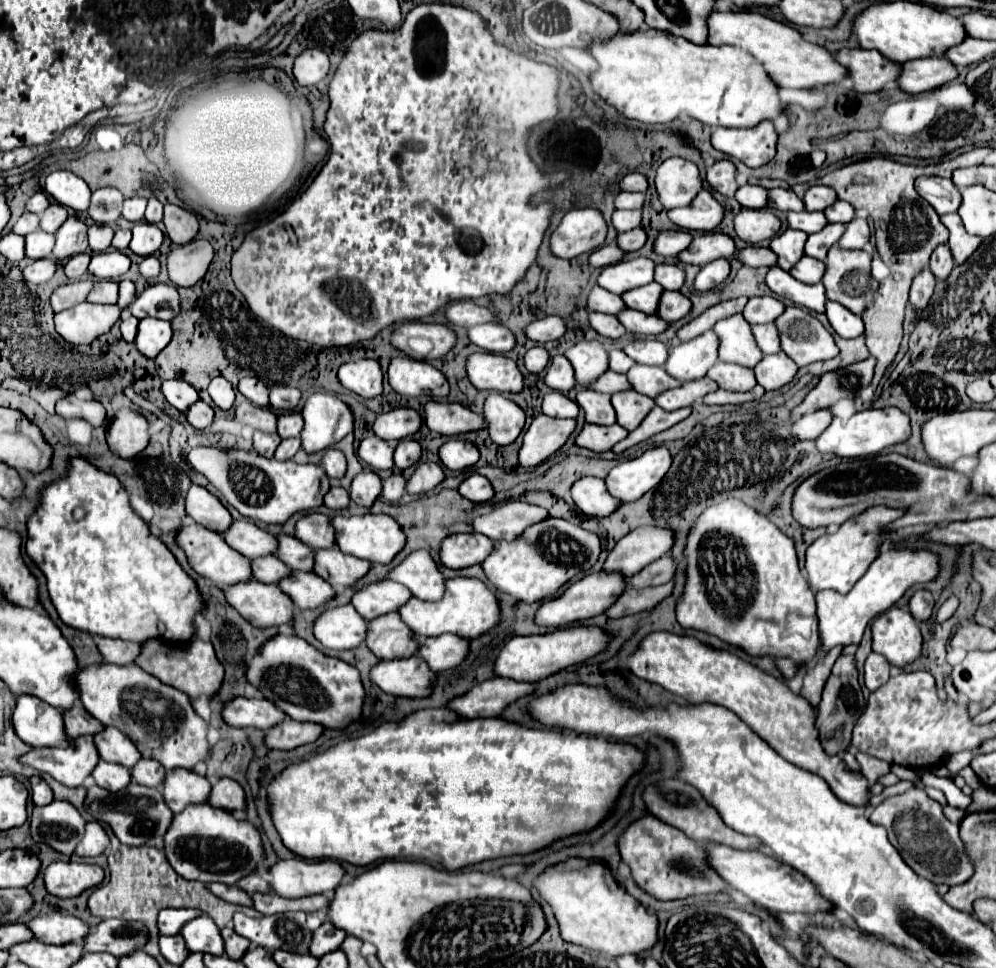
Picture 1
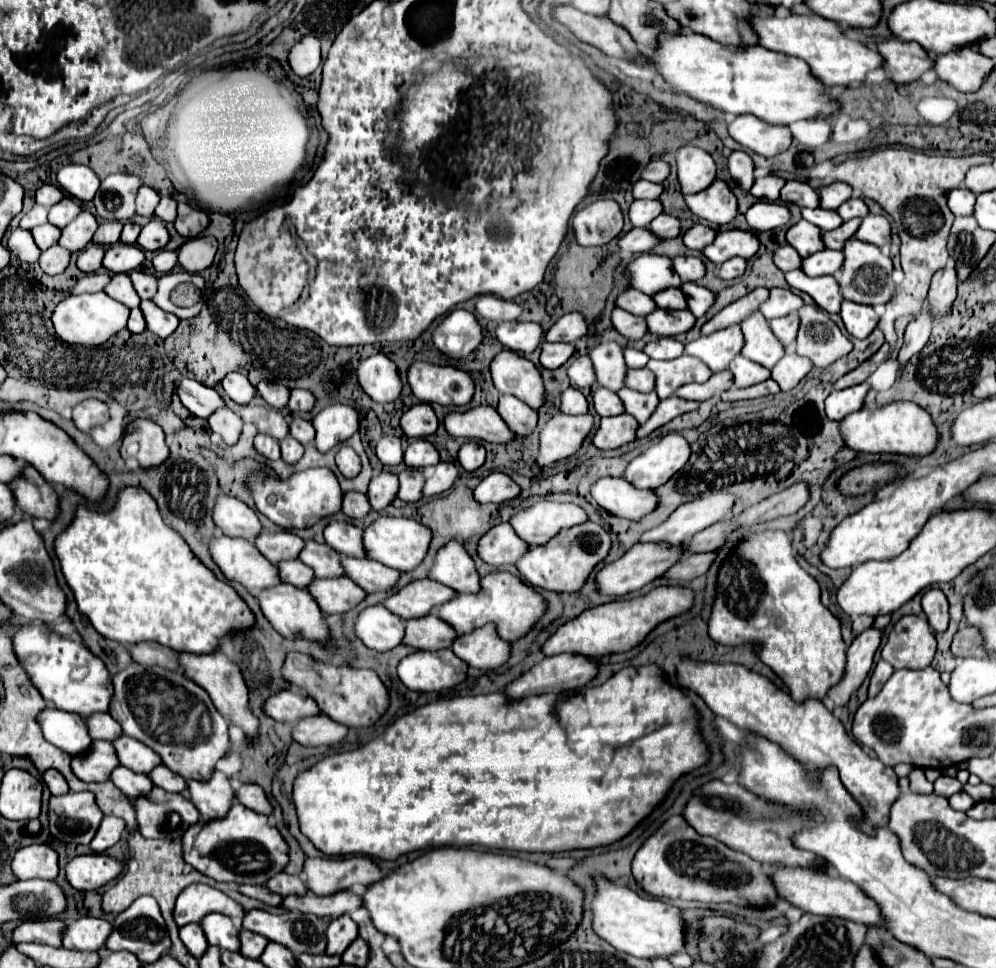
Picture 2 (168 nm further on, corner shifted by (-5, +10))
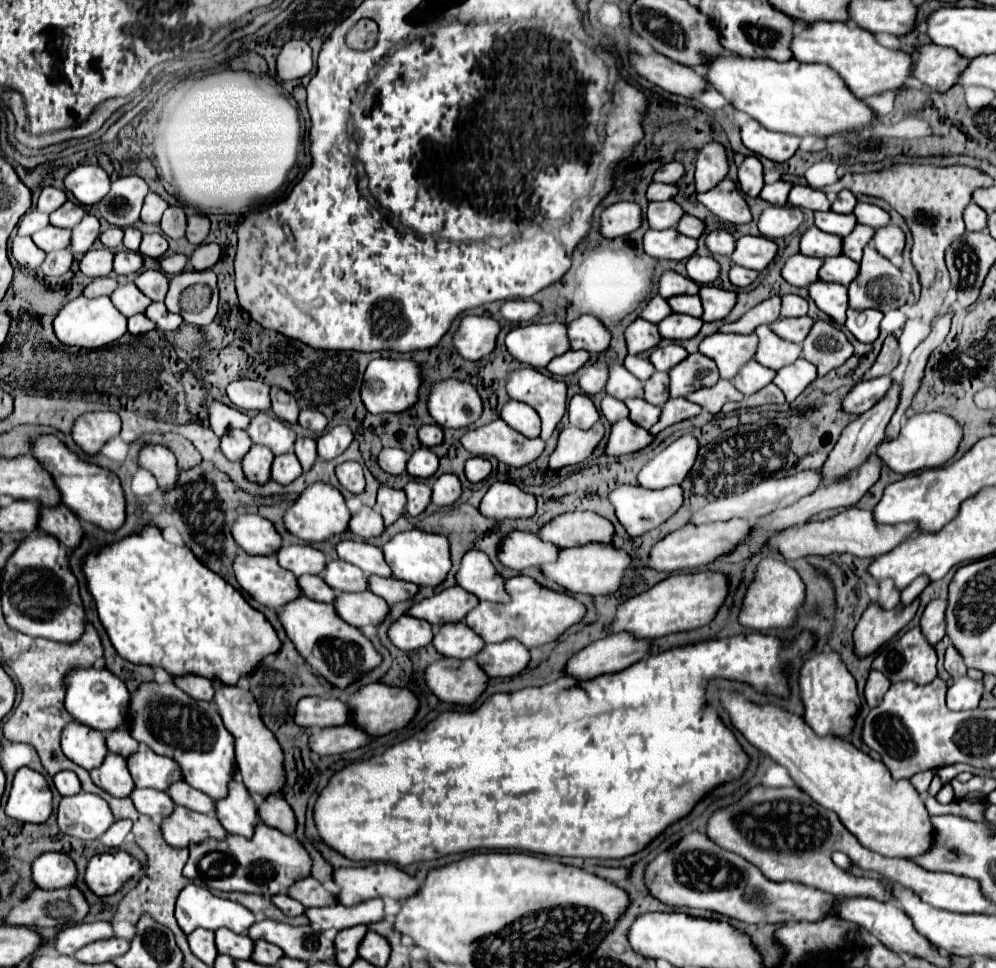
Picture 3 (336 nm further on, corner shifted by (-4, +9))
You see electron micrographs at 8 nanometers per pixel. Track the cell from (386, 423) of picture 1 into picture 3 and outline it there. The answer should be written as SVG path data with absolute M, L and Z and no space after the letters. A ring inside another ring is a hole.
M422 426L422 428L418 430L418 438L420 438L420 442L422 442L424 446L434 448L434 446L442 444L444 434L442 434L442 428L440 428L440 426Z

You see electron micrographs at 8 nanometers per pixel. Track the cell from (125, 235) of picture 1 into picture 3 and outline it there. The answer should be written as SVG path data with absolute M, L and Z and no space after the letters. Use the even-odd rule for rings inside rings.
M124 228L124 248L132 250L132 252L138 252L140 242L142 242L142 232L140 230Z

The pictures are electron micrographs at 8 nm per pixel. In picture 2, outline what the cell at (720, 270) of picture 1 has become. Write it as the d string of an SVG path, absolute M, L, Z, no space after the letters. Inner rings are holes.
M731 257L731 259L727 259L725 263L719 265L719 277L721 277L721 279L735 279L735 277L743 275L745 265L747 265L745 259L741 259L741 257Z

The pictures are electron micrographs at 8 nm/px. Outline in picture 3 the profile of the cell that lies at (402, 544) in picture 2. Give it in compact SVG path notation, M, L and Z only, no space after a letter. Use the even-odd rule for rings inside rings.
M422 530L400 532L382 550L384 550L384 558L386 558L388 566L394 572L394 578L414 582L420 586L428 586L428 588L440 586L452 568L448 538L440 536L440 534L430 534L430 532L422 532Z

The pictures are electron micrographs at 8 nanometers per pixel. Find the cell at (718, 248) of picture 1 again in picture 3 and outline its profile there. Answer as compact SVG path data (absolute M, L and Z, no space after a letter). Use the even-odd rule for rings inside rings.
M744 236L736 244L736 252L730 256L738 266L750 268L750 270L764 270L776 256L778 246L774 240L768 240L764 236Z

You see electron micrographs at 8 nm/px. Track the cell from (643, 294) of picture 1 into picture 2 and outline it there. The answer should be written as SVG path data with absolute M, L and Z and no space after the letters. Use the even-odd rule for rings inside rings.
M675 287L663 289L651 297L659 309L687 309L685 307L685 295L681 295L681 291Z

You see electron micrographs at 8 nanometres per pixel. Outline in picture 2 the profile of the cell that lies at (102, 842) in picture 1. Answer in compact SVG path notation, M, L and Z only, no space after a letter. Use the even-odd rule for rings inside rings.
M105 815L89 847L91 847L95 853L103 853L105 849L113 847L113 845L119 841L123 829L125 829L125 821L123 821L123 819L113 817L113 815Z

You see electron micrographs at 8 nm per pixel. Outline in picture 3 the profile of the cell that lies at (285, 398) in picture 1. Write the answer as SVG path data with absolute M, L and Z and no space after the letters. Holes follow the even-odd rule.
M302 410L298 424L300 424L302 428L308 428L308 430L312 430L312 432L320 432L320 434L322 434L322 432L326 430L326 426L328 426L328 420L326 420L326 416L320 414L318 410Z

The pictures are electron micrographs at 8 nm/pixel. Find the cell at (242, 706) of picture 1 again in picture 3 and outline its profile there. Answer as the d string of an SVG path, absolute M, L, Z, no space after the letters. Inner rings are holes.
M310 696L300 700L296 714L296 724L306 728L328 728L328 726L344 726L350 722L350 708L342 700L334 698L318 698Z

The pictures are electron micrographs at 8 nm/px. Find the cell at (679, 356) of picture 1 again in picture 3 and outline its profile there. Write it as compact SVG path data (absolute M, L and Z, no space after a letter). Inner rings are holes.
M712 334L702 340L700 352L712 358L720 370L720 378L732 380L742 366L746 366L754 356L758 348L758 336L756 334Z

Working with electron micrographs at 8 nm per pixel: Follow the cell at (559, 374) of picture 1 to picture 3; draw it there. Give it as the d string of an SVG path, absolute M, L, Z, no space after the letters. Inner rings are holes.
M598 360L598 362L594 362L594 364L590 364L590 366L586 366L582 370L578 384L580 384L582 392L586 392L588 396L592 396L592 394L602 392L604 386L606 386L606 382L608 382L608 364L602 362L602 360Z

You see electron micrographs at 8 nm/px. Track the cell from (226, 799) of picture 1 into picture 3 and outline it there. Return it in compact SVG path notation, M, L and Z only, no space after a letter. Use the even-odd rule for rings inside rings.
M278 796L266 798L260 804L258 814L266 826L272 826L284 834L296 832L296 816L284 798L278 798Z

